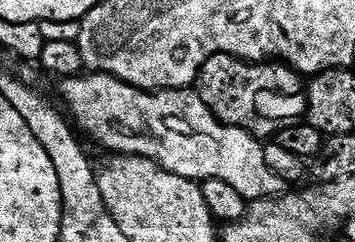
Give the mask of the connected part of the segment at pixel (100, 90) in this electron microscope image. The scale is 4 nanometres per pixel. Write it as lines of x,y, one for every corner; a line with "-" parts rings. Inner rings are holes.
92,72
64,77
58,85
70,120
97,144
104,145
108,154
144,157
190,181
221,179
221,183
229,183
248,203
280,192
279,177
265,163
264,142
245,129
218,121
194,88
146,93
113,75

